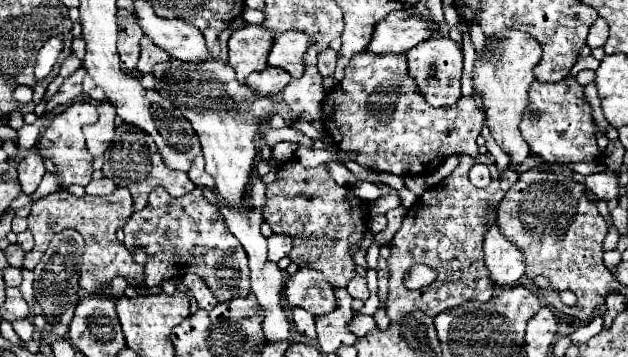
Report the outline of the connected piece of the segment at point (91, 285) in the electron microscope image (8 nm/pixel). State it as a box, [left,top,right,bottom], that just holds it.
[23,187,143,293]

